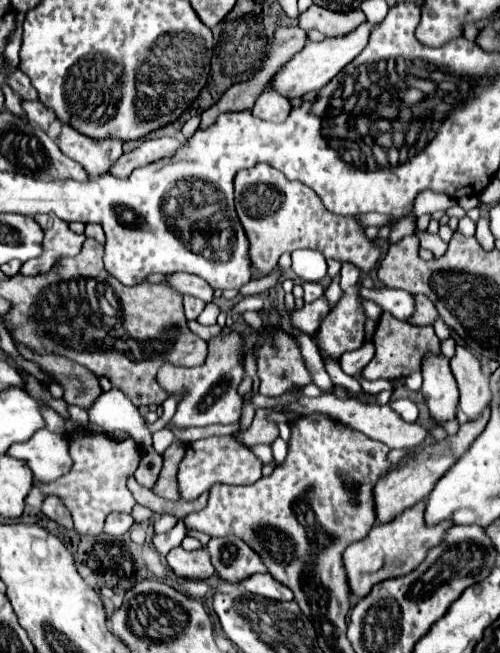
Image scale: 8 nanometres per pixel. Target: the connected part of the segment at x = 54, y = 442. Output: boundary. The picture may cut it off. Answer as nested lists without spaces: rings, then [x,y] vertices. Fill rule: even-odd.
[[[46,428],[36,430],[28,442],[12,444],[6,454],[24,460],[42,482],[60,478],[60,474],[66,474],[72,466],[66,434],[54,434]]]

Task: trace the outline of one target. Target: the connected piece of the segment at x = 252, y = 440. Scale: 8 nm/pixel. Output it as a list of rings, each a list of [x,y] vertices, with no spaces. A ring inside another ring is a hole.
[[[258,408],[252,426],[240,436],[244,440],[244,444],[248,446],[256,446],[256,444],[272,444],[276,438],[280,438],[278,426],[276,422],[268,420],[268,410],[266,408]]]

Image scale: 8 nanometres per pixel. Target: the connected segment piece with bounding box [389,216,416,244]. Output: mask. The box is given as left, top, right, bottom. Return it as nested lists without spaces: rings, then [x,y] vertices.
[[[412,216],[400,220],[392,227],[392,231],[389,236],[389,243],[393,244],[402,239],[403,236],[412,235],[414,233],[415,226],[416,220]]]

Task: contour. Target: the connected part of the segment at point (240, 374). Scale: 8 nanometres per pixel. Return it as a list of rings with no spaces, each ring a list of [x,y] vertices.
[[[236,330],[222,332],[208,340],[208,356],[204,364],[194,368],[184,366],[172,366],[170,362],[164,362],[164,366],[158,370],[158,384],[168,392],[182,392],[182,400],[178,402],[176,414],[172,418],[174,426],[178,428],[190,428],[190,426],[208,426],[208,424],[236,424],[242,416],[244,396],[238,394],[238,386],[246,376],[244,370],[244,358],[246,358],[246,344],[244,336]]]

